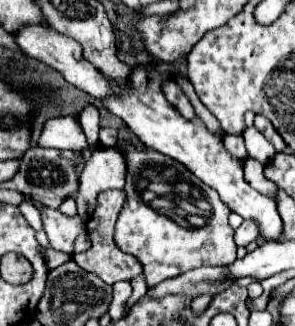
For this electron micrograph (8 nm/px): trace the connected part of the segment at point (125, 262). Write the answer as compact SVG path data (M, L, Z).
M111 189L111 191L103 191L97 195L97 205L95 205L95 211L93 215L89 217L87 221L87 233L89 233L89 239L91 239L91 249L85 251L85 253L77 253L73 257L73 261L85 269L85 271L91 271L91 273L97 273L103 281L107 281L109 285L117 283L117 281L131 281L133 277L137 277L143 267L141 263L133 257L133 255L127 255L123 253L113 235L115 235L115 221L117 221L117 215L121 211L121 207L125 205L127 201L127 193L125 191L117 191L117 189Z

